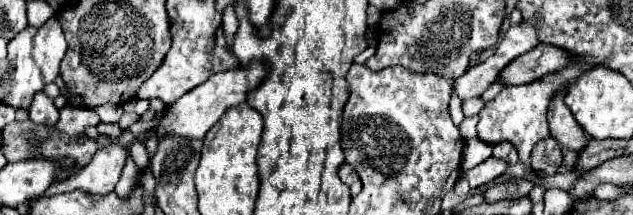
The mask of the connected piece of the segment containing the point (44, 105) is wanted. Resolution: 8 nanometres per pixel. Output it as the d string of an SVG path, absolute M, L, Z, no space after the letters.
M38 93L34 97L34 103L30 105L28 113L30 113L30 119L38 125L52 127L58 121L58 109L54 107L54 103L44 93Z

